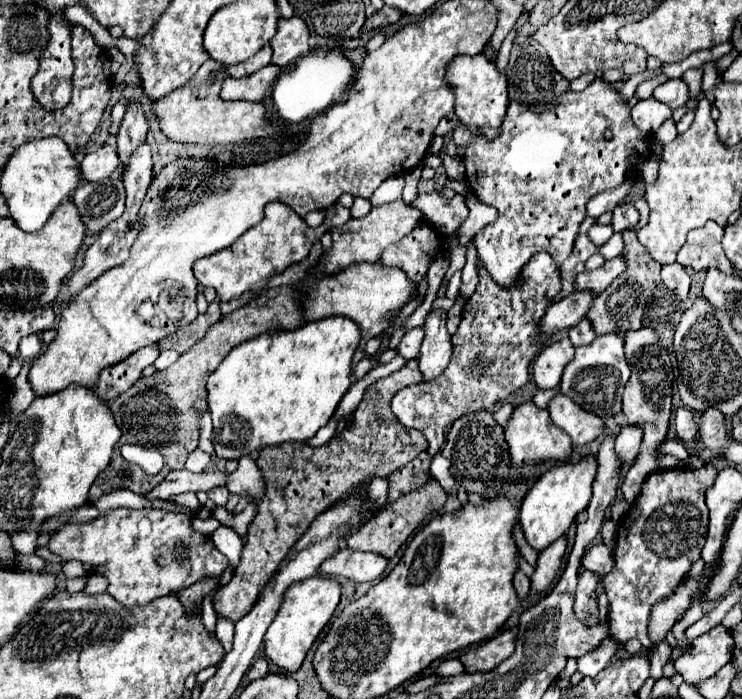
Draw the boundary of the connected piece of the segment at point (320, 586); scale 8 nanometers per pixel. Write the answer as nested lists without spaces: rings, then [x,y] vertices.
[[[314,576],[314,578],[302,580],[298,584],[292,584],[284,596],[284,602],[282,602],[282,608],[280,608],[276,620],[270,624],[270,628],[264,636],[266,658],[272,664],[276,664],[288,672],[296,672],[302,666],[302,660],[304,660],[306,652],[310,650],[310,646],[314,644],[314,640],[322,632],[322,628],[328,624],[328,620],[332,618],[338,604],[340,604],[340,584],[334,578]]]

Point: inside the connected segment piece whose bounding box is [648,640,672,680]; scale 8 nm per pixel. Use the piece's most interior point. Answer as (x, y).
(661, 654)

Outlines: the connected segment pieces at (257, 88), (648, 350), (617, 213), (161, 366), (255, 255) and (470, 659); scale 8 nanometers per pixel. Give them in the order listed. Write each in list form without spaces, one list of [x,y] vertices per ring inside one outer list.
[[[268,64],[262,70],[254,72],[252,76],[246,78],[226,78],[222,84],[220,96],[224,100],[250,100],[250,102],[260,102],[264,96],[270,94],[272,84],[278,80],[282,68],[276,64]]]
[[[640,328],[626,334],[626,360],[632,368],[632,376],[624,390],[624,408],[622,412],[628,418],[628,424],[638,424],[638,428],[644,430],[642,446],[636,456],[636,462],[630,466],[624,482],[622,482],[622,494],[628,502],[634,502],[642,490],[644,480],[656,472],[656,470],[668,470],[668,468],[680,468],[682,462],[674,456],[660,454],[662,444],[666,442],[670,416],[672,416],[672,366],[668,350],[660,344],[656,332],[652,328]]]
[[[618,204],[614,210],[612,210],[614,218],[612,218],[612,226],[614,230],[624,230],[624,228],[634,228],[640,220],[638,216],[638,210],[632,206],[632,204]]]
[[[174,350],[161,352],[153,365],[158,371],[161,371],[168,368],[171,364],[173,364],[178,359],[178,357],[179,354]]]
[[[272,202],[266,206],[266,216],[262,220],[262,224],[256,224],[252,230],[244,232],[240,236],[240,240],[236,240],[232,246],[196,260],[194,264],[194,276],[198,280],[200,286],[204,288],[214,288],[218,298],[222,302],[228,302],[232,298],[240,298],[246,292],[260,292],[262,288],[266,288],[266,284],[270,282],[272,276],[284,272],[288,266],[302,262],[314,240],[321,236],[331,228],[344,226],[351,218],[350,209],[336,203],[326,210],[324,222],[318,228],[310,228],[304,218],[296,216],[296,212],[292,212],[292,208],[288,208],[286,204],[280,202]]]
[[[508,628],[502,634],[488,640],[484,646],[474,646],[460,656],[466,672],[490,672],[504,662],[516,648],[516,636],[520,628]]]

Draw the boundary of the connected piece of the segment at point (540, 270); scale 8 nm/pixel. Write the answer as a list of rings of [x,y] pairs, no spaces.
[[[540,252],[524,270],[522,282],[508,290],[500,288],[478,262],[480,282],[472,298],[466,302],[462,322],[452,336],[454,352],[450,364],[436,380],[402,388],[392,398],[392,412],[404,426],[416,428],[426,436],[430,456],[442,448],[444,428],[456,418],[466,412],[482,410],[484,406],[486,410],[496,410],[492,406],[520,390],[530,380],[532,358],[554,336],[542,334],[540,318],[552,304],[550,296],[558,296],[562,290],[558,266],[552,264],[552,258],[546,252]]]

